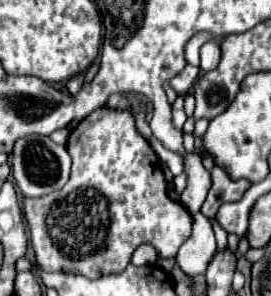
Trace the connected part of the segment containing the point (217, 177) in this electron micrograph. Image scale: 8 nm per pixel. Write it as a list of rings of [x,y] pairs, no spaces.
[[[214,167],[212,169],[212,187],[210,187],[208,197],[206,197],[204,205],[202,205],[202,213],[206,217],[214,217],[222,203],[230,203],[230,201],[242,199],[244,191],[250,185],[252,185],[252,181],[234,181],[234,179],[226,177],[224,169]]]

